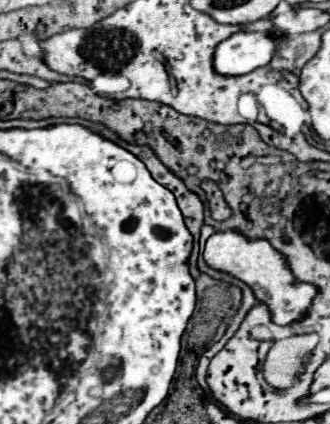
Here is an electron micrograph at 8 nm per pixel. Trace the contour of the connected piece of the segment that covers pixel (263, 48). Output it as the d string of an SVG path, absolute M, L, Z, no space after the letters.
M238 31L218 43L212 57L214 73L224 77L240 77L258 67L266 67L274 57L280 41L268 33Z

